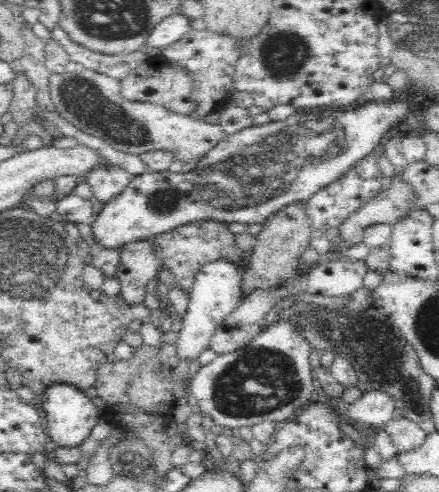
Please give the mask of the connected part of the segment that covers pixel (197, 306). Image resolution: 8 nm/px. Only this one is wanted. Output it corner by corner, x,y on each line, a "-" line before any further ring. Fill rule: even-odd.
224,260
209,262
199,270
192,286
189,305
186,313
183,315
183,326
176,342
177,353
180,359
197,359
197,356
205,348
208,348
208,342
211,336
213,336
212,332
217,328
217,325
221,324
225,317
229,316
239,306
244,292
241,285
244,272
245,268
239,268

